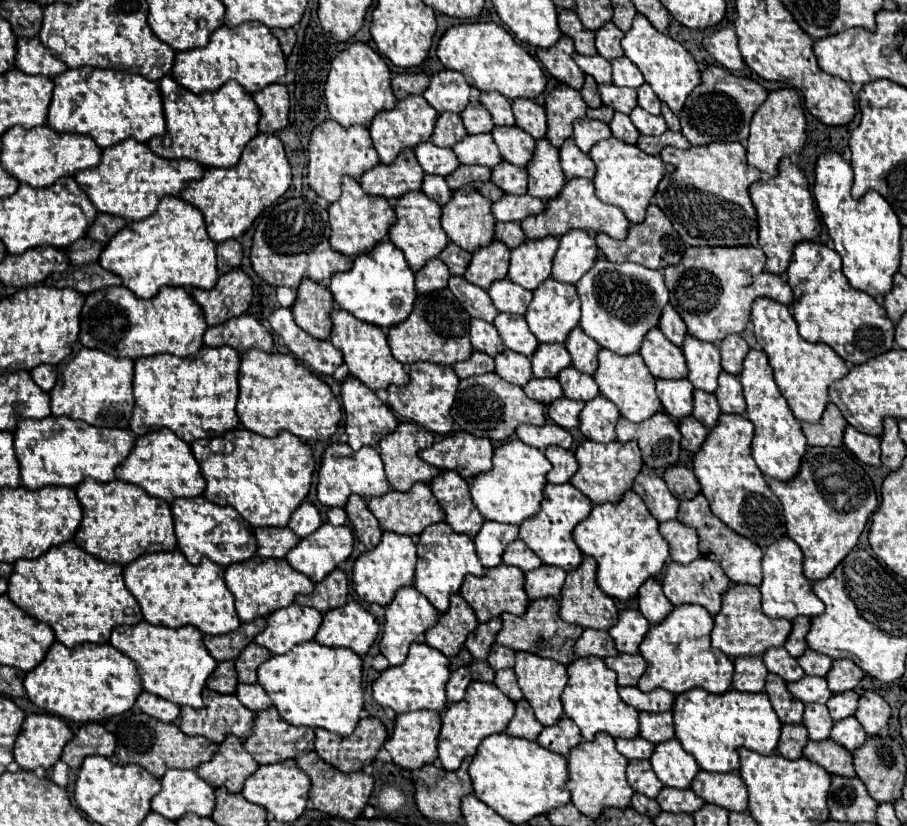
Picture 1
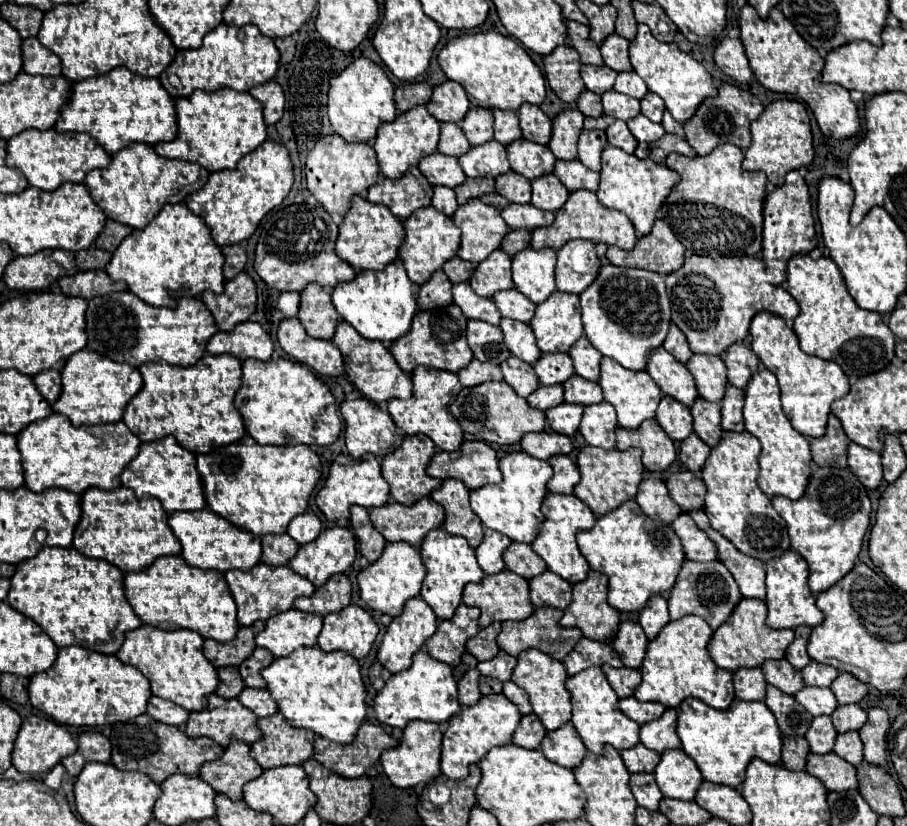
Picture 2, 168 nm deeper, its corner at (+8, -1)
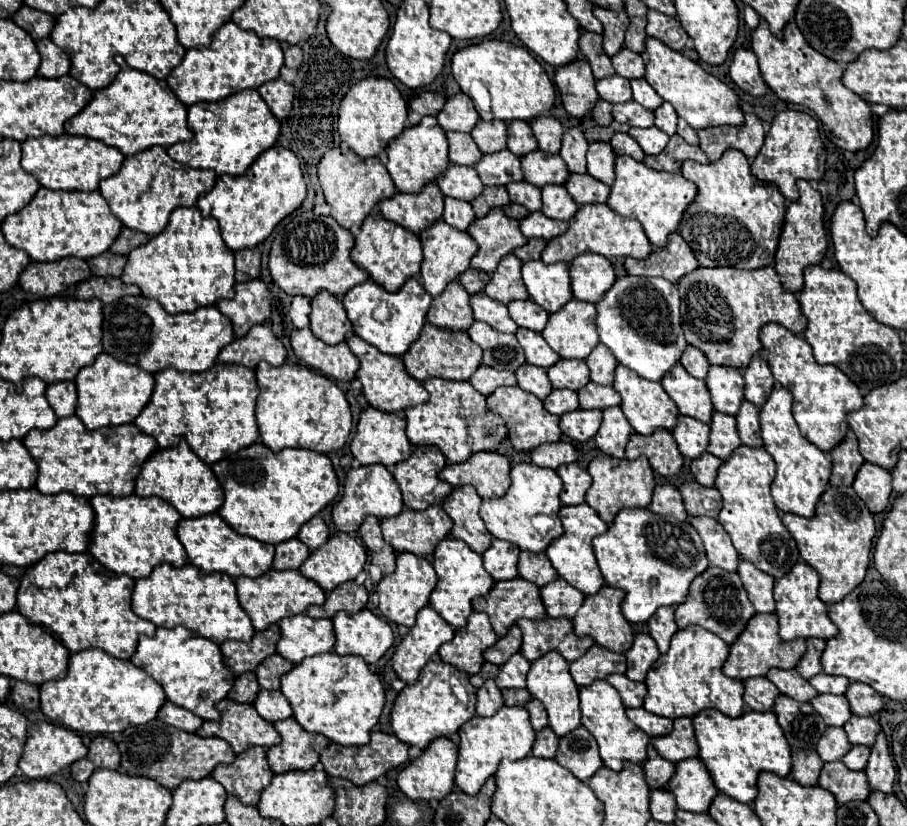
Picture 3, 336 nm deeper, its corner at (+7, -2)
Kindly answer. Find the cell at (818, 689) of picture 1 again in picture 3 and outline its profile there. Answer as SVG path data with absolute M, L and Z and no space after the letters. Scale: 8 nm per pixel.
M819 695L811 701L811 705L815 707L815 711L823 717L825 725L829 725L829 727L841 727L851 717L851 707L845 697Z

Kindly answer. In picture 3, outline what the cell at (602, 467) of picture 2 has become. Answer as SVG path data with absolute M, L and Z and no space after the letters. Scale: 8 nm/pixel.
M599 455L589 463L589 475L593 477L593 485L587 491L587 505L591 505L599 517L611 525L615 515L625 507L647 507L653 497L655 477L649 461L645 457L639 457L635 461L629 459L615 459L607 455Z

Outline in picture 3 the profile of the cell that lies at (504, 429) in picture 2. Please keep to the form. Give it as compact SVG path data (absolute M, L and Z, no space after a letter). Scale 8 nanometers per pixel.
M499 387L493 395L487 397L489 409L497 415L501 415L509 427L509 441L517 451L533 451L535 447L543 443L555 443L561 439L561 429L559 429L559 417L551 415L545 407L543 401L537 399L535 395L523 391L521 387Z

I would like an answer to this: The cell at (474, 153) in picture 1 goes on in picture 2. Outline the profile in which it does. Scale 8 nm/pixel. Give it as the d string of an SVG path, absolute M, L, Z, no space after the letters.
M490 140L480 146L472 146L468 150L468 154L462 154L458 158L458 162L460 162L464 174L472 176L472 178L476 178L476 176L496 178L510 170L510 164L506 158L506 148L496 140Z

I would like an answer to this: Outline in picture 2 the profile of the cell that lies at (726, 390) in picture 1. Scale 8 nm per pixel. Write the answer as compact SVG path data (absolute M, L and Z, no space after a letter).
M728 384L720 406L722 406L722 430L742 432L744 430L744 420L742 420L744 392L740 388Z

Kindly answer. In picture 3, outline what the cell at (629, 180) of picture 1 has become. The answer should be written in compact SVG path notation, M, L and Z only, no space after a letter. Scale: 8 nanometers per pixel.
M617 157L615 161L615 183L611 187L611 195L607 205L629 219L637 219L653 247L665 247L667 237L675 231L679 231L681 219L685 209L693 203L693 197L697 195L695 183L687 181L683 175L667 173L667 171L655 171L635 159L629 157Z

